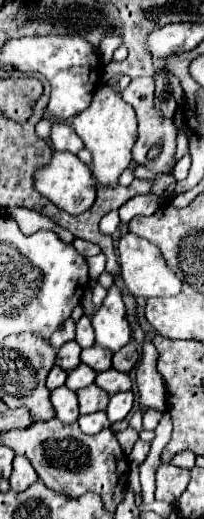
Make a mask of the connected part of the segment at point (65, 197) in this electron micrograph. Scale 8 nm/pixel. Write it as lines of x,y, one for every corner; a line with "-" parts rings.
55,150
49,164
43,166
41,170
37,170
33,182
35,182
35,190
39,190
41,196
45,196
53,204
57,204
61,210
65,210
69,214
81,214
81,212
89,210
95,202
97,182
91,176
93,174
91,174
89,166
85,166
75,154

